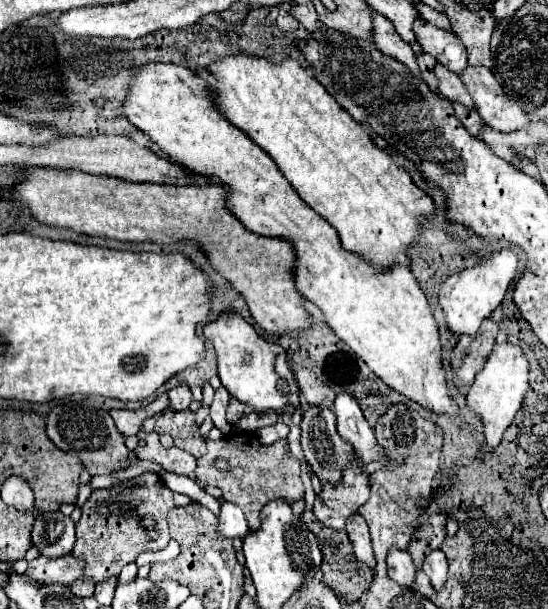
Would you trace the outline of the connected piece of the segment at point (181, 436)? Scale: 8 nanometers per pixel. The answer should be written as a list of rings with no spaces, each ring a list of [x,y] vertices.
[[[170,410],[156,414],[154,432],[170,434],[174,438],[174,446],[190,452],[194,458],[200,458],[206,452],[206,442],[200,436],[200,426],[194,420],[194,412],[190,410]]]

